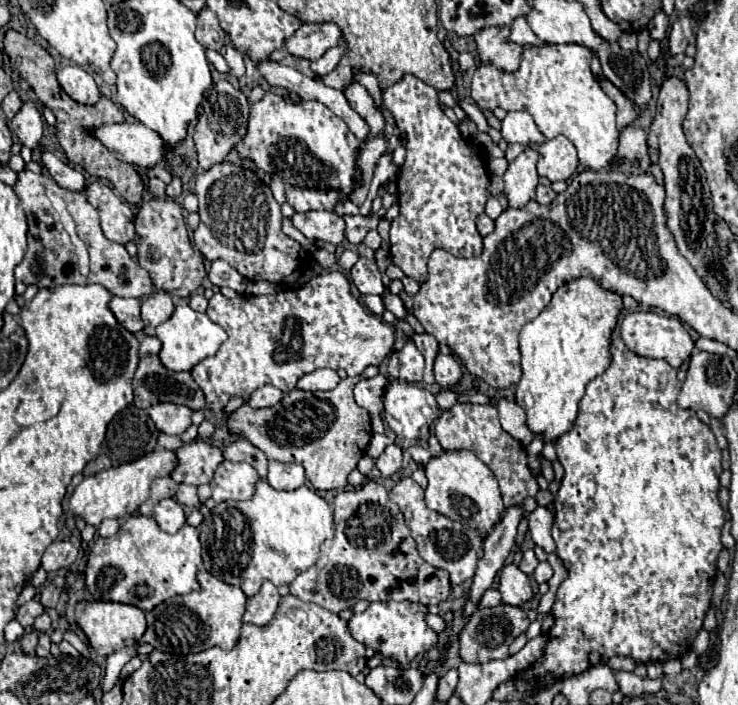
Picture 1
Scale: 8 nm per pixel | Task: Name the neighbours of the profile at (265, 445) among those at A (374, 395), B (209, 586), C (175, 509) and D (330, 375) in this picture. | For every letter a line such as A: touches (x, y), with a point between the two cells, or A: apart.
A: touches (358, 403)
B: apart
C: apart
D: touches (317, 391)

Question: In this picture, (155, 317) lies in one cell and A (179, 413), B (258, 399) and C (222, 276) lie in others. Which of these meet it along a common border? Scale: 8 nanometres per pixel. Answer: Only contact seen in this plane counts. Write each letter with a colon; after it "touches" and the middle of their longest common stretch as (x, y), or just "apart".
A: apart
B: apart
C: apart

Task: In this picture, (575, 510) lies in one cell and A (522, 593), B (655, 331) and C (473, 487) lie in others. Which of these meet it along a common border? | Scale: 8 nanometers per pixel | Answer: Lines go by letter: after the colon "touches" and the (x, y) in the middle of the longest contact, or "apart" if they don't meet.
A: apart
B: touches (646, 356)
C: apart

